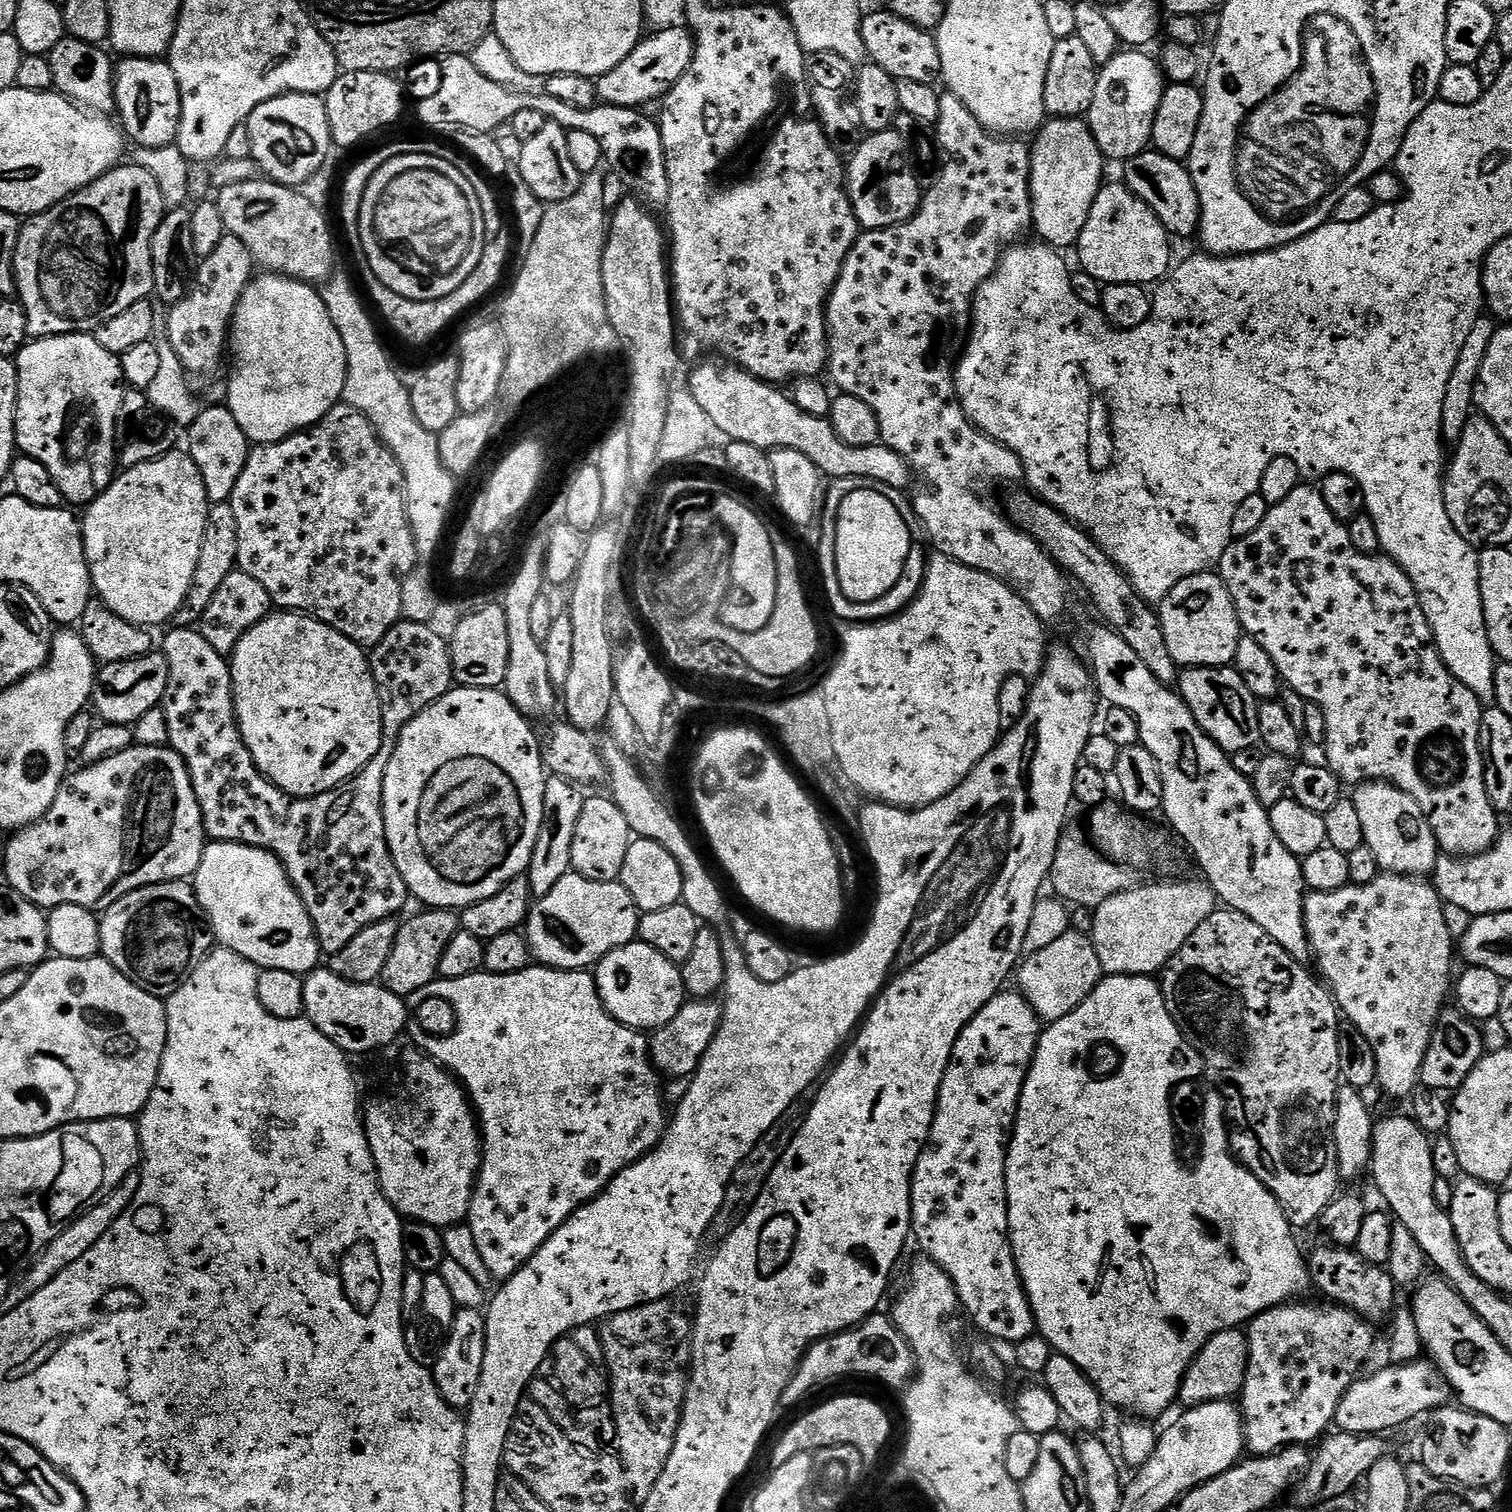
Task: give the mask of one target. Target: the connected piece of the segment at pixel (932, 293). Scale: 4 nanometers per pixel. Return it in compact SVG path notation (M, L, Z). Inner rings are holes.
M945 91L941 95L940 101L942 102L942 110L938 112L938 122L934 126L934 132L936 132L936 140L940 143L941 150L948 155L948 161L945 162L940 177L933 182L932 189L929 192L927 189L923 193L919 210L905 224L899 224L893 228L883 228L877 232L864 230L856 237L856 245L850 250L850 254L840 271L838 282L832 288L828 298L826 309L828 318L827 371L832 372L833 381L831 380L831 383L833 385L836 383L843 395L862 398L862 402L866 402L866 406L870 406L870 410L874 410L880 423L880 443L897 452L903 460L908 461L908 466L913 473L919 479L920 476L924 479L924 492L920 492L916 496L916 516L924 523L924 528L928 531L933 546L936 547L935 551L941 556L957 560L968 568L996 576L1013 585L1025 602L1032 607L1034 614L1038 614L1040 619L1045 622L1051 622L1051 620L1058 619L1068 608L1068 599L1072 596L1071 590L1068 589L1069 577L1064 569L1056 563L1051 553L1043 548L1034 537L1016 527L1001 509L999 512L990 501L983 500L976 493L976 483L1012 484L1015 480L1023 481L1026 476L1024 463L1020 461L1018 454L1014 454L1014 450L1010 450L1005 444L1000 444L994 438L990 438L971 424L963 406L960 405L960 398L956 394L956 373L954 371L958 357L963 353L972 331L972 301L976 298L976 291L996 273L1000 258L1006 249L1017 243L1018 238L1023 237L1020 235L1024 231L1029 231L1032 228L1032 195L1030 194L1032 149L1027 143L1024 145L1023 139L1005 138L997 136L994 132L987 132L982 126L982 122L978 122L978 118L974 118L974 114L970 114L970 110L966 110L966 106L962 106L962 102L953 92Z

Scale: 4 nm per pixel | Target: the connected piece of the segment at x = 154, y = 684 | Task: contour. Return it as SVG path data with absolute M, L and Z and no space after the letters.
M160 650L147 652L142 658L106 664L97 671L90 704L103 723L131 726L138 722L138 718L142 718L142 714L161 707L167 681L168 663Z

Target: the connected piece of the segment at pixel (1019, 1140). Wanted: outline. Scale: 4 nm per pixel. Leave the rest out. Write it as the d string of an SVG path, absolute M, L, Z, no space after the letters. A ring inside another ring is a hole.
M1105 975L1101 979L1100 985L1084 999L1079 1006L1070 1014L1066 1014L1066 1018L1058 1018L1051 1021L1041 1031L1040 1041L1036 1047L1036 1057L1033 1058L1032 1064L1028 1067L1026 1074L1026 1082L1022 1086L1022 1094L1018 1102L1018 1114L1016 1115L1016 1126L1012 1131L1012 1141L1008 1144L1008 1157L1006 1158L1006 1194L1008 1195L1008 1237L1012 1243L1012 1253L1016 1258L1020 1280L1024 1283L1024 1289L1028 1295L1028 1301L1032 1307L1032 1313L1036 1318L1036 1332L1044 1335L1046 1343L1052 1347L1053 1353L1070 1358L1074 1362L1074 1366L1078 1366L1086 1374L1086 1378L1090 1378L1090 1382L1094 1382L1094 1386L1104 1396L1105 1405L1116 1408L1125 1408L1128 1412L1137 1412L1137 1417L1152 1418L1148 1416L1160 1416L1173 1403L1177 1403L1180 1387L1184 1381L1184 1376L1188 1373L1188 1368L1194 1362L1194 1358L1206 1346L1206 1342L1210 1342L1212 1336L1218 1335L1219 1332L1225 1332L1231 1328L1243 1329L1252 1323L1252 1320L1263 1312L1269 1312L1271 1308L1280 1308L1283 1304L1295 1301L1303 1294L1307 1288L1310 1288L1310 1277L1308 1275L1308 1265L1306 1263L1305 1253L1300 1253L1300 1244L1296 1241L1297 1233L1292 1227L1292 1223L1286 1218L1286 1214L1282 1210L1282 1206L1278 1202L1278 1198L1274 1198L1274 1194L1257 1178L1248 1168L1245 1168L1235 1155L1230 1151L1230 1128L1225 1120L1220 1118L1212 1124L1212 1132L1207 1132L1202 1137L1204 1142L1204 1160L1200 1160L1200 1168L1196 1168L1196 1172L1184 1172L1184 1168L1176 1168L1176 1152L1172 1149L1173 1130L1172 1124L1168 1124L1168 1088L1172 1088L1172 1084L1176 1084L1176 1080L1184 1080L1184 1076L1205 1075L1204 1058L1200 1054L1199 1047L1193 1041L1185 1036L1183 1030L1174 1022L1174 1018L1170 1014L1170 1010L1166 1006L1166 998L1160 989L1159 979L1149 976L1112 976Z

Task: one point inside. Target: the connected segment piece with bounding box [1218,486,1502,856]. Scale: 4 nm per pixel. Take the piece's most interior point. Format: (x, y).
(1345, 628)

